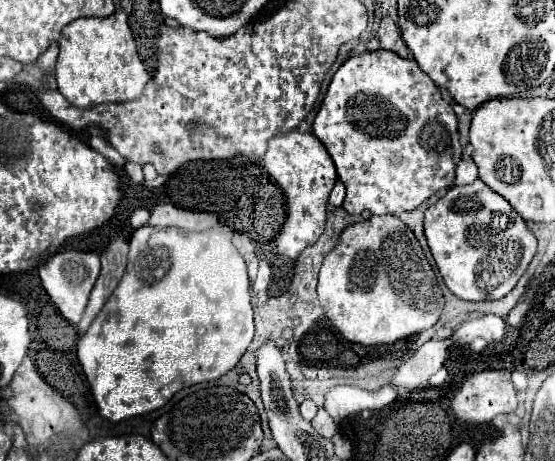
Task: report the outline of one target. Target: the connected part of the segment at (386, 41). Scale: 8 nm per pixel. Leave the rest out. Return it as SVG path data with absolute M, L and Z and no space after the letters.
M388 16L382 18L376 36L368 42L368 50L378 50L378 48L392 50L392 52L396 52L402 58L406 58L406 54L408 54L408 48L404 46L404 40L402 40L396 24Z

